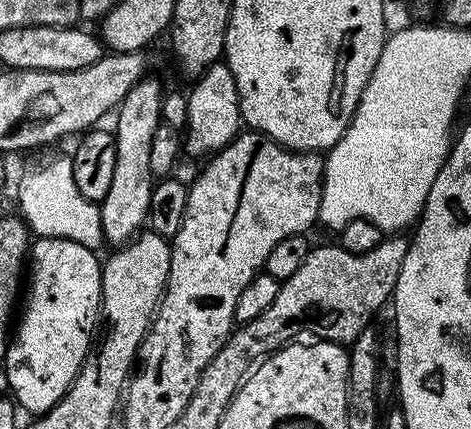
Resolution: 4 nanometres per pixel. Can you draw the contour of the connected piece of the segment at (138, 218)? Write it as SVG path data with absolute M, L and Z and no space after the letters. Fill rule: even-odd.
M138 80L125 94L114 113L115 145L117 162L113 165L113 183L109 194L99 204L104 241L111 246L122 246L132 239L148 223L150 196L153 187L153 173L149 166L149 153L153 146L153 134L157 134L163 120L163 97L165 88L155 80Z

